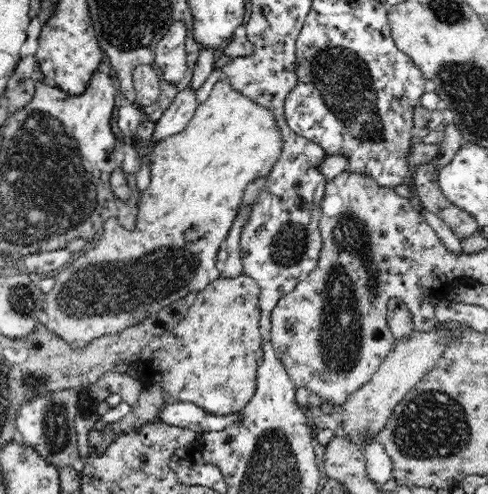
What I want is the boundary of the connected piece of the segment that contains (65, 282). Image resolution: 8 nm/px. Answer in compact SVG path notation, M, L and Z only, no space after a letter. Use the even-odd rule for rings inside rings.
M221 77L214 84L207 100L199 103L187 127L155 145L148 164L150 183L141 193L137 226L127 230L116 220L107 221L95 247L81 251L67 266L57 271L57 275L53 275L55 286L43 297L47 328L73 350L84 349L96 338L113 335L137 325L174 301L191 299L209 283L220 279L216 269L217 252L235 223L243 204L245 188L250 181L267 177L273 165L279 161L281 149L283 138L271 109L247 99L231 87L229 78ZM201 221L209 223L209 229L211 223L217 223L215 231L205 231L217 235L203 235L201 239L187 243L185 231Z

